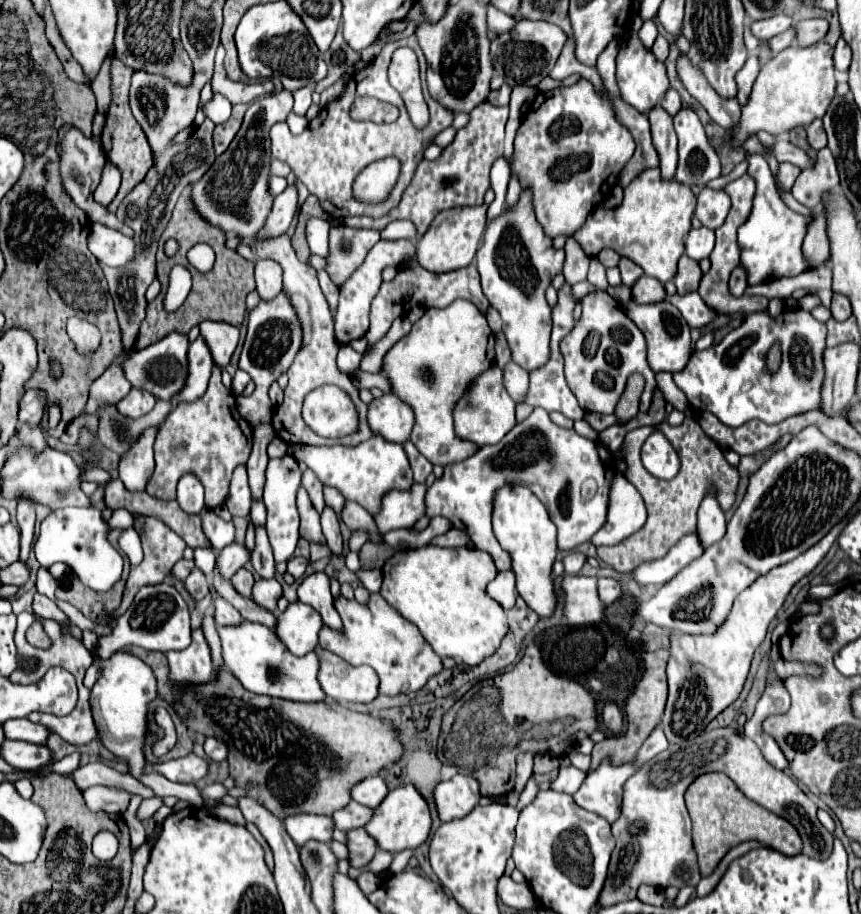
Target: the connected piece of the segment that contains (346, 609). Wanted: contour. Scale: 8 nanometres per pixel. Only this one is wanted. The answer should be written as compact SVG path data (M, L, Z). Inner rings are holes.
M371 594L369 604L359 604L357 600L345 600L343 596L335 600L337 612L343 620L343 634L323 628L319 634L319 646L323 650L331 650L333 654L339 654L343 660L347 660L353 666L367 664L371 666L381 684L379 692L387 696L397 694L411 694L425 686L425 682L441 672L441 658L433 652L433 648L425 642L421 632L415 628L415 624L407 622L399 612L395 612L381 594Z

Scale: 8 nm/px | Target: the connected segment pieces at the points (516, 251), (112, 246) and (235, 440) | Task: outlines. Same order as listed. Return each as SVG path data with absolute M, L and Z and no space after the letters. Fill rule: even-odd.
M523 188L515 206L505 206L503 212L493 218L485 230L483 244L477 252L477 270L481 274L481 288L489 304L501 314L503 334L511 348L511 360L517 362L527 372L543 366L549 356L549 334L551 334L551 306L547 304L545 292L551 286L551 280L561 274L565 262L565 250L553 248L553 240L543 232L535 218L533 210L533 192Z
M93 224L89 232L89 250L99 262L115 268L127 266L137 256L133 238L123 236L119 230L107 228L103 224Z
M215 366L207 392L195 402L179 402L159 426L155 438L155 472L147 484L147 494L161 500L175 500L181 476L193 474L199 476L205 488L207 508L215 510L229 496L233 470L247 464L251 442L251 426L239 416L233 392L221 384L221 368Z

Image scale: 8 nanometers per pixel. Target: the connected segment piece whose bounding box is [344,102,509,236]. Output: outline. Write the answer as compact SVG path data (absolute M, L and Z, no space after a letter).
M479 104L479 108L471 110L471 120L465 128L461 128L455 136L455 140L443 150L441 160L423 160L415 172L415 178L411 180L407 192L403 194L401 204L387 214L385 218L371 220L367 216L347 216L345 225L351 228L365 228L365 230L377 230L381 232L389 222L395 220L409 220L415 224L417 234L423 236L433 218L443 212L457 206L477 206L483 204L485 192L491 188L489 170L491 164L503 154L503 136L505 136L505 122L507 122L509 108L507 106L493 106L493 104Z

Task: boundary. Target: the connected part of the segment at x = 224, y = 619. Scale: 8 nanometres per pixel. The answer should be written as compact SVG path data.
M217 596L213 604L215 604L215 622L217 622L217 626L227 626L227 624L239 624L239 622L243 622L243 618L235 610L235 606L231 606L221 596Z

